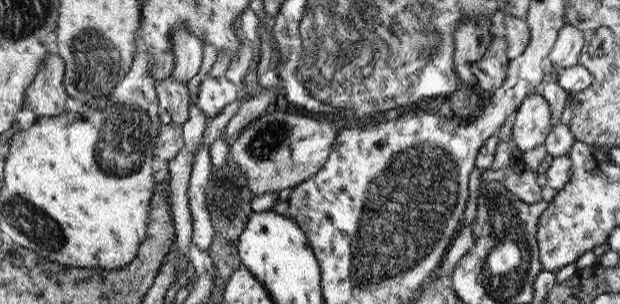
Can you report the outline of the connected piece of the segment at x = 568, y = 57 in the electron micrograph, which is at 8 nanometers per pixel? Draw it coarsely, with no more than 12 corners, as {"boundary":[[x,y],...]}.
{"boundary":[[565,22],[547,60],[564,68],[578,65],[583,32]]}

